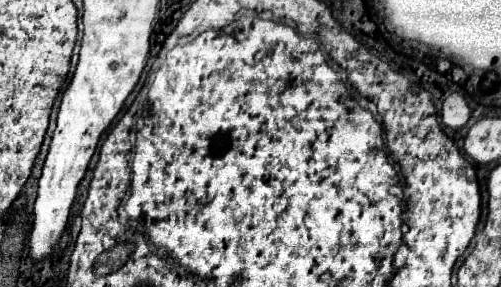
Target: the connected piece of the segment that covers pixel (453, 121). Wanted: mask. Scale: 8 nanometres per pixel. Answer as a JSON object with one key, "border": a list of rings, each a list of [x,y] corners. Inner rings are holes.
{"border":[[[453,92],[451,96],[445,98],[443,102],[443,110],[441,110],[441,118],[443,118],[443,124],[453,128],[453,130],[459,130],[461,126],[467,124],[471,116],[471,110],[467,106],[467,100],[461,92]]]}

